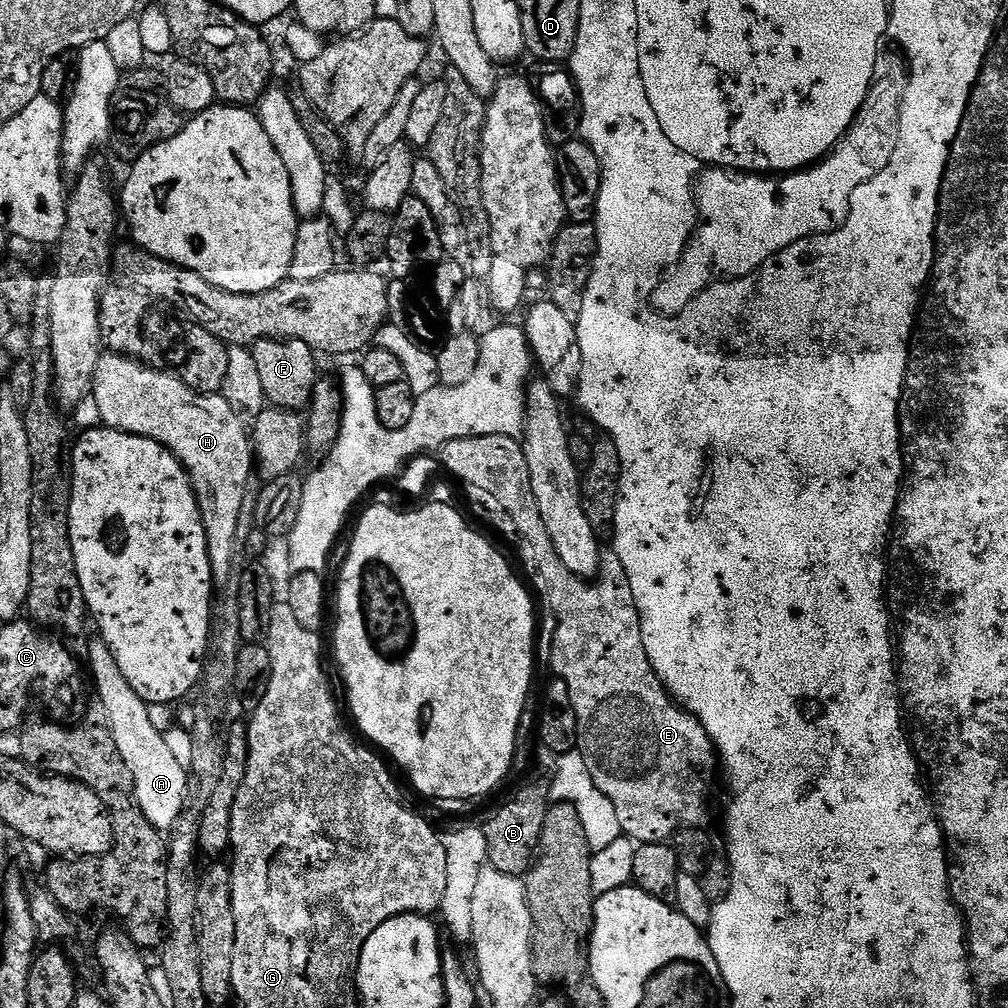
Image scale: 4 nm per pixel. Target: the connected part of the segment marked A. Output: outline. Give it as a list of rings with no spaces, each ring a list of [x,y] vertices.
[[[99,638],[93,640],[93,644],[88,648],[86,668],[90,676],[92,671],[92,676],[96,679],[95,695],[108,711],[108,729],[114,734],[114,742],[118,746],[118,754],[122,754],[122,762],[126,762],[126,767],[134,778],[136,801],[142,814],[146,814],[146,822],[150,822],[150,826],[157,828],[160,833],[167,833],[176,827],[180,815],[186,810],[184,799],[188,796],[188,772],[184,769],[183,762],[176,757],[175,750],[167,744],[165,734],[159,733],[150,722],[149,705],[145,704],[142,698],[138,698],[138,694],[134,694],[134,686],[130,686],[130,682],[122,678],[122,670],[118,670],[118,662],[114,662],[114,654],[110,654],[106,642]]]

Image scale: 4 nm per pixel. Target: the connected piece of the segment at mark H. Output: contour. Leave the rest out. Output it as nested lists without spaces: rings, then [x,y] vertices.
[[[101,355],[90,396],[93,401],[96,399],[96,412],[100,415],[99,423],[103,427],[150,438],[179,458],[180,465],[188,472],[202,514],[213,581],[224,586],[233,579],[232,563],[236,560],[236,552],[238,556],[238,514],[242,514],[242,502],[251,481],[248,479],[254,476],[254,449],[250,432],[245,421],[230,406],[230,402],[226,402],[222,394],[203,396],[201,392],[190,390],[190,386],[186,386],[179,375],[172,373],[171,376],[168,372],[160,371],[164,370],[142,364],[131,356]]]

